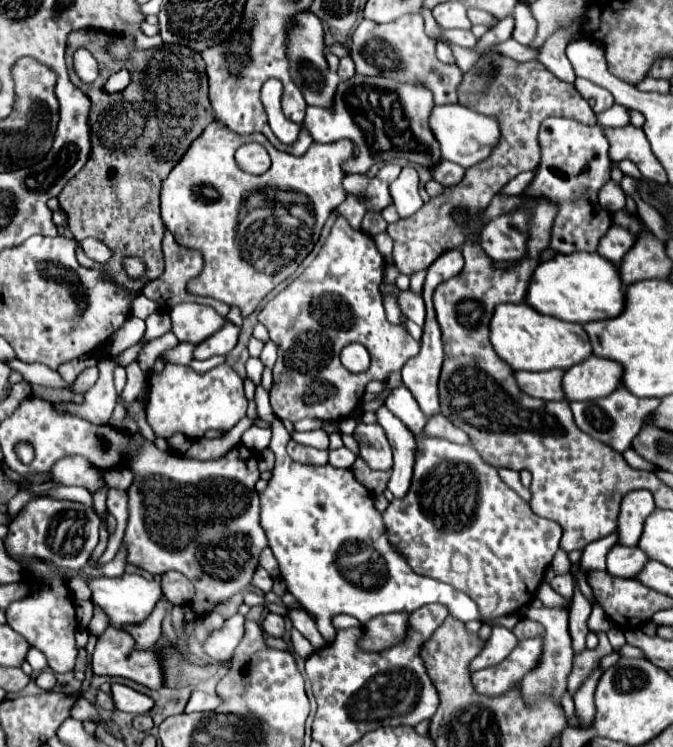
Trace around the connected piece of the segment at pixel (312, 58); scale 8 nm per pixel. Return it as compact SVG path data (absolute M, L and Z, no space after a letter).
M299 14L295 18L293 30L289 30L289 46L287 46L287 58L291 62L291 76L295 78L297 86L305 92L305 100L309 106L319 106L319 108L331 108L333 106L333 98L339 86L339 76L329 72L329 64L325 60L325 42L323 42L323 24L321 20L311 14Z

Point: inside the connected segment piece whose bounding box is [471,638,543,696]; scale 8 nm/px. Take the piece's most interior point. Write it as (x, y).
(492, 681)

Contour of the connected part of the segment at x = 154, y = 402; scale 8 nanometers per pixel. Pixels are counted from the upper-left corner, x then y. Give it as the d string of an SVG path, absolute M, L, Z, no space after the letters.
M167 364L161 374L149 378L149 384L147 422L155 436L161 438L171 438L181 432L189 440L199 440L207 430L231 430L247 412L243 380L227 364L219 364L205 374L197 374L189 366Z

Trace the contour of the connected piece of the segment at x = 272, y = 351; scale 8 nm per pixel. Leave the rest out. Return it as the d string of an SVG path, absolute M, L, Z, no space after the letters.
M267 342L267 344L265 344L259 360L261 360L267 368L273 368L273 364L275 364L275 360L277 360L277 348L275 348L273 342Z

